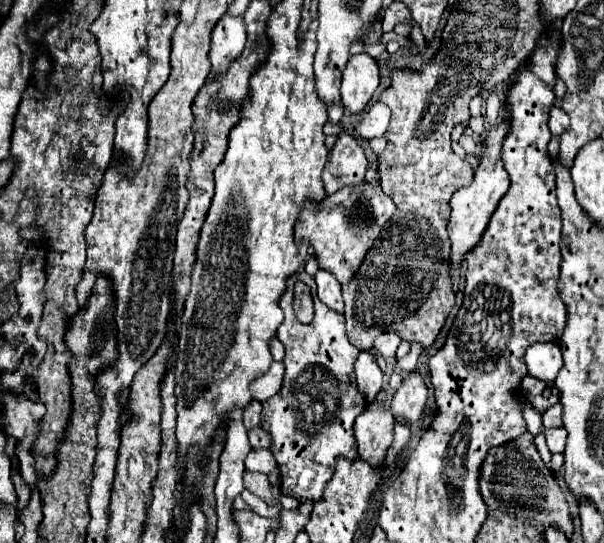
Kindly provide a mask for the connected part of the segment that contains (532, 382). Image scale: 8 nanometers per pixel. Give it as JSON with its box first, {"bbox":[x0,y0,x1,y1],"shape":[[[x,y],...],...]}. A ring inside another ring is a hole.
{"bbox":[521,375,547,397],"shape":[[[525,375],[525,377],[523,377],[523,381],[521,381],[521,391],[523,391],[527,397],[533,397],[533,395],[543,393],[543,389],[545,389],[545,387],[547,387],[547,383],[545,383],[545,381],[539,381],[539,379],[531,377],[531,375]]]}

